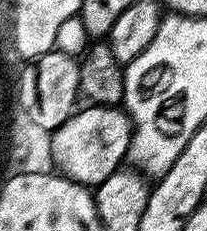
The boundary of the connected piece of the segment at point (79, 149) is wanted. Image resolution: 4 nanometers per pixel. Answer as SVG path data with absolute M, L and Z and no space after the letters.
M84 106L80 108L69 120L66 120L61 127L52 130L50 141L50 162L57 165L62 176L70 178L80 185L97 187L104 182L109 175L118 170L126 160L133 127L131 117L126 110L118 106Z

